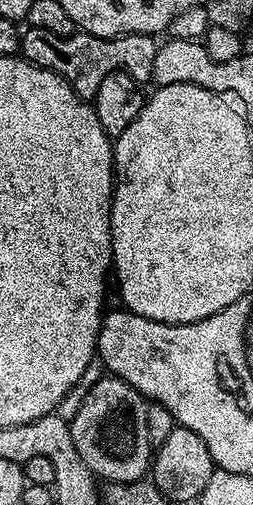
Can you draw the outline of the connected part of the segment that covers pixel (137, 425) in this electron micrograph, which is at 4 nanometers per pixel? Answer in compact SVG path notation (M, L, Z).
M105 374L94 386L90 386L90 394L82 398L82 406L78 406L78 414L70 422L72 441L93 476L104 482L134 482L145 479L152 467L154 445L150 442L150 430L146 426L146 410L149 401L134 386L130 386L122 378Z

